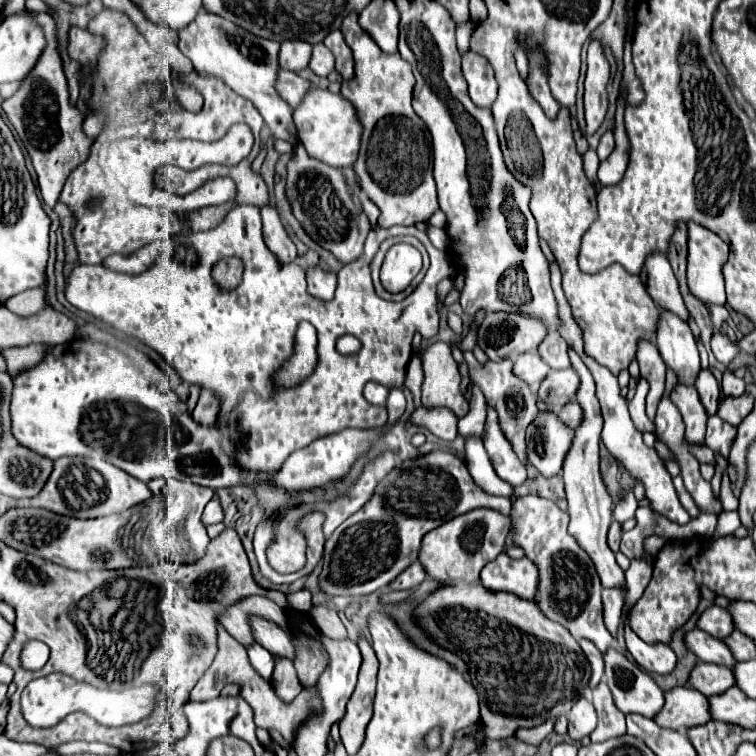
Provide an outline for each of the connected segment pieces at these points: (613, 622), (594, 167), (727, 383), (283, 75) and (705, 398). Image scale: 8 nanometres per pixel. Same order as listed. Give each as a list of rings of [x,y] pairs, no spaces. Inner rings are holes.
[[[602,590],[602,602],[604,602],[604,624],[616,642],[624,598],[620,598],[620,590]]]
[[[590,148],[590,150],[582,156],[582,160],[584,160],[584,172],[586,172],[586,178],[590,180],[590,184],[592,184],[596,190],[600,190],[602,186],[600,186],[598,176],[596,176],[600,160],[598,160],[598,156],[596,156],[596,150],[592,150],[592,148]]]
[[[726,370],[724,380],[722,380],[722,392],[726,396],[742,396],[744,394],[744,380],[736,378],[730,370]]]
[[[278,70],[278,78],[274,82],[274,88],[280,94],[280,98],[284,102],[288,102],[292,108],[296,108],[300,104],[300,98],[304,98],[304,94],[308,92],[310,86],[312,84],[308,80],[300,78],[298,74],[288,72],[288,70]]]
[[[700,370],[696,380],[696,390],[700,394],[700,402],[708,416],[714,416],[718,410],[718,398],[720,398],[720,386],[710,370]]]

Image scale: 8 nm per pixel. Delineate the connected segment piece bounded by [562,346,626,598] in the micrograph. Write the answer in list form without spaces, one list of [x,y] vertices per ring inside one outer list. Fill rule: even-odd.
[[[568,346],[570,352],[570,362],[576,374],[580,376],[580,386],[576,390],[576,402],[582,408],[582,422],[574,430],[572,446],[564,458],[562,466],[562,478],[566,484],[566,500],[568,500],[568,512],[570,512],[570,534],[580,542],[580,546],[590,554],[590,558],[596,564],[598,576],[602,580],[604,588],[620,588],[626,598],[626,580],[624,580],[624,570],[616,564],[612,550],[608,548],[606,534],[608,526],[612,522],[612,500],[610,494],[606,492],[606,486],[600,478],[600,468],[598,468],[598,440],[600,440],[600,430],[602,430],[602,414],[600,414],[600,404],[596,402],[594,394],[594,380],[582,358]]]

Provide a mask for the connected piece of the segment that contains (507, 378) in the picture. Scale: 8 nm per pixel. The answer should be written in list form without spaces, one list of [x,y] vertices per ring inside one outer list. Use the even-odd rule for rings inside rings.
[[[470,351],[463,352],[463,356],[470,366],[470,376],[474,380],[474,384],[480,386],[480,390],[484,392],[486,402],[498,412],[500,418],[500,428],[506,436],[506,440],[510,442],[512,450],[516,452],[516,456],[520,458],[520,462],[526,466],[528,458],[526,458],[526,428],[536,420],[538,416],[538,408],[536,408],[536,394],[532,394],[532,390],[528,386],[524,386],[524,382],[520,382],[516,376],[512,376],[512,360],[504,360],[504,362],[488,362],[486,366],[480,366],[476,362],[476,358]]]

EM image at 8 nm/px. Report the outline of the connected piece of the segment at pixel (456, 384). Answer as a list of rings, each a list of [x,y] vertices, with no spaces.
[[[444,342],[430,344],[424,352],[420,350],[424,366],[424,386],[422,386],[422,406],[424,408],[448,408],[458,418],[468,414],[468,402],[460,394],[460,372],[452,358],[450,346]]]

